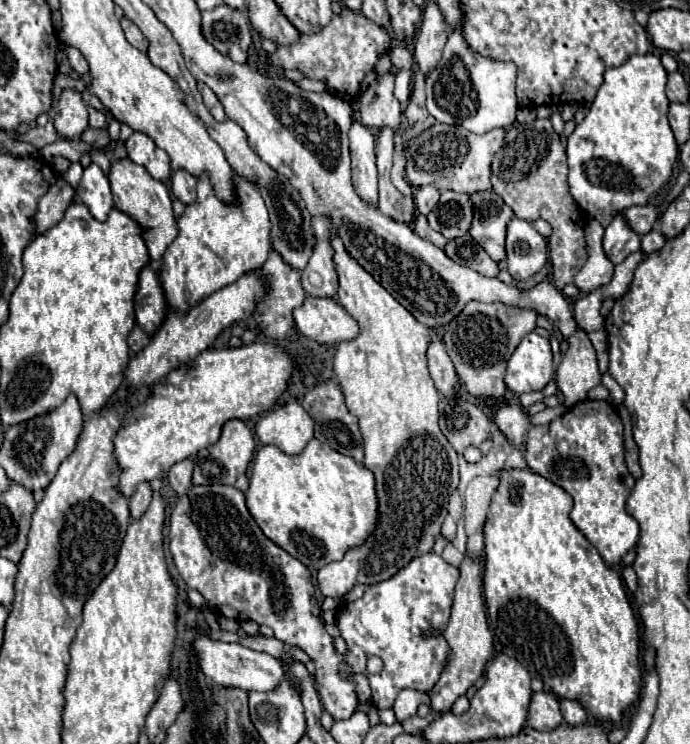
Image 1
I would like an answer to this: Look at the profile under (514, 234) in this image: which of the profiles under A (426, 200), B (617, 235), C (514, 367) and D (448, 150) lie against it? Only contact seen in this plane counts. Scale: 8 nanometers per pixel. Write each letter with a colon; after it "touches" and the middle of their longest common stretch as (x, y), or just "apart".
A: apart
B: apart
C: apart
D: apart

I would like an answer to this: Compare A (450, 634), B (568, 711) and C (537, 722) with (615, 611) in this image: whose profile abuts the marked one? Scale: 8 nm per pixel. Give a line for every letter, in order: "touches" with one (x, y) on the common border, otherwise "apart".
A: touches (483, 602)
B: touches (581, 700)
C: touches (553, 692)

